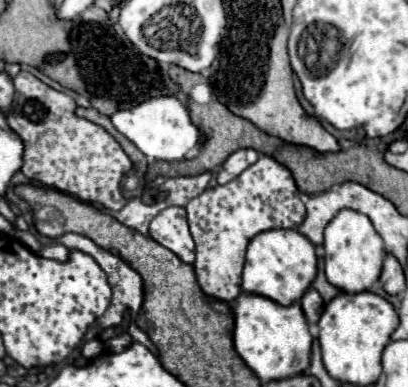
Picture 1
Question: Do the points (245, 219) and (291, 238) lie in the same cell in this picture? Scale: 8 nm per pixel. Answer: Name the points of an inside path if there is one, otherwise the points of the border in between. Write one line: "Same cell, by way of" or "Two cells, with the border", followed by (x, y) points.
Two cells, with the border (242, 292), (242, 272), (246, 261), (246, 250), (253, 237), (269, 229), (298, 228)

